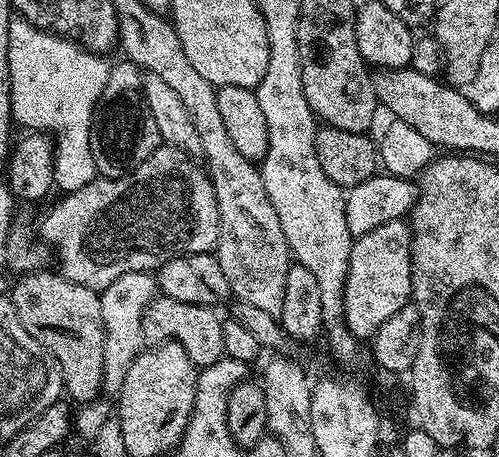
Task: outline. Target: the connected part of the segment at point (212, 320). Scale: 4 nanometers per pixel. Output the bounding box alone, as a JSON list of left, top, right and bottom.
[141,294,224,369]

